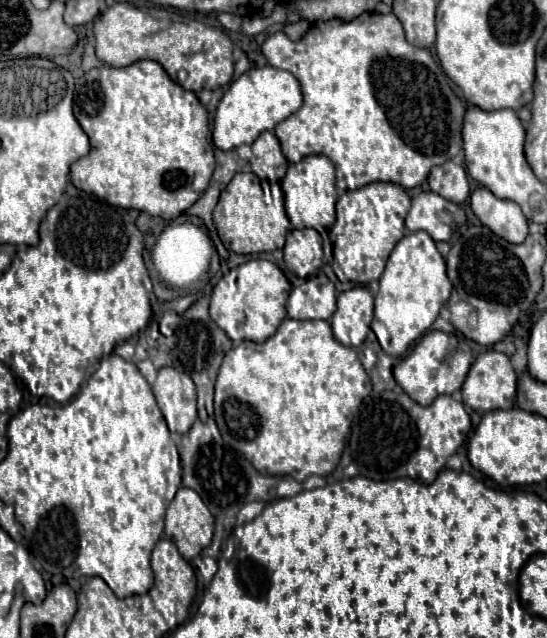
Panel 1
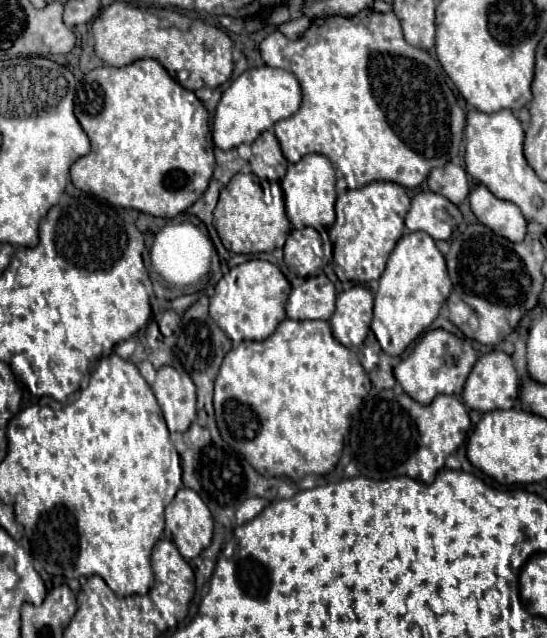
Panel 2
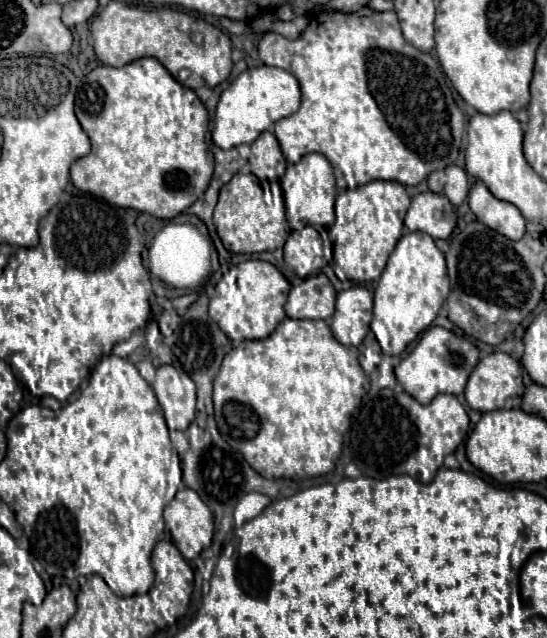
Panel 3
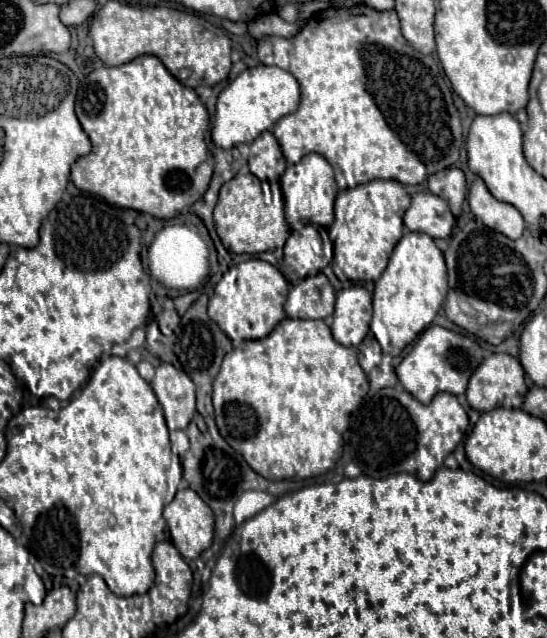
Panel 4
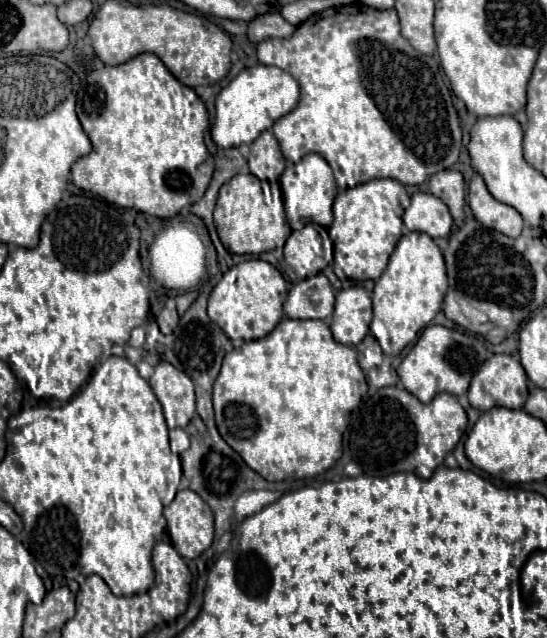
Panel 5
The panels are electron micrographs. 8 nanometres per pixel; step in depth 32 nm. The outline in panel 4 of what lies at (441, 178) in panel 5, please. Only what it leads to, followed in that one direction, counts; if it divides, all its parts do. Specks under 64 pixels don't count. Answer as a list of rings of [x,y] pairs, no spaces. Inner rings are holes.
[[[446,168],[428,178],[430,192],[448,200],[452,214],[458,218],[462,214],[462,204],[466,200],[466,178],[458,168]]]

